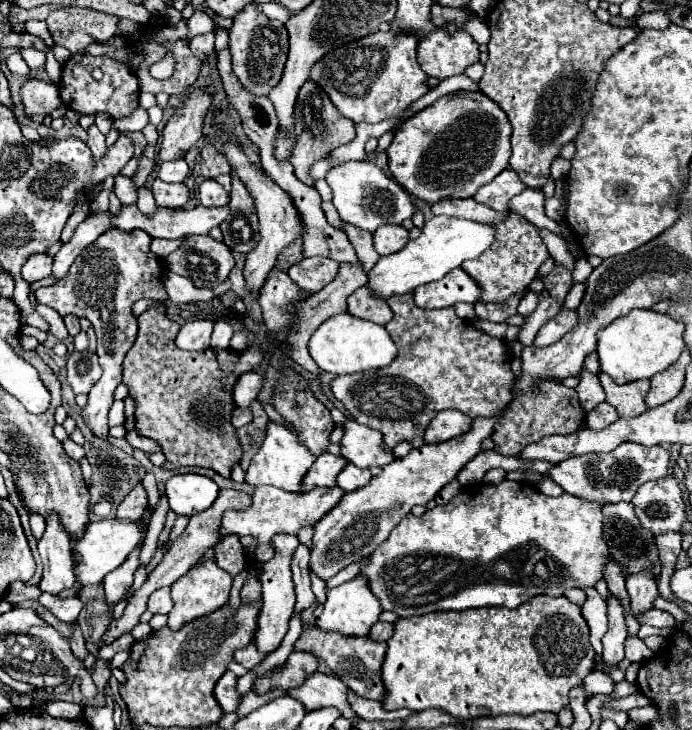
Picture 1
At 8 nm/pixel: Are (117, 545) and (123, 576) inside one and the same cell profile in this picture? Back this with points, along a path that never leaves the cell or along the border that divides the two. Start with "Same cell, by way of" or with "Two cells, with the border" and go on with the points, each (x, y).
Two cells, with the border (103, 583), (105, 576), (115, 570), (115, 568), (120, 567), (128, 559), (132, 551), (136, 551), (139, 547)

